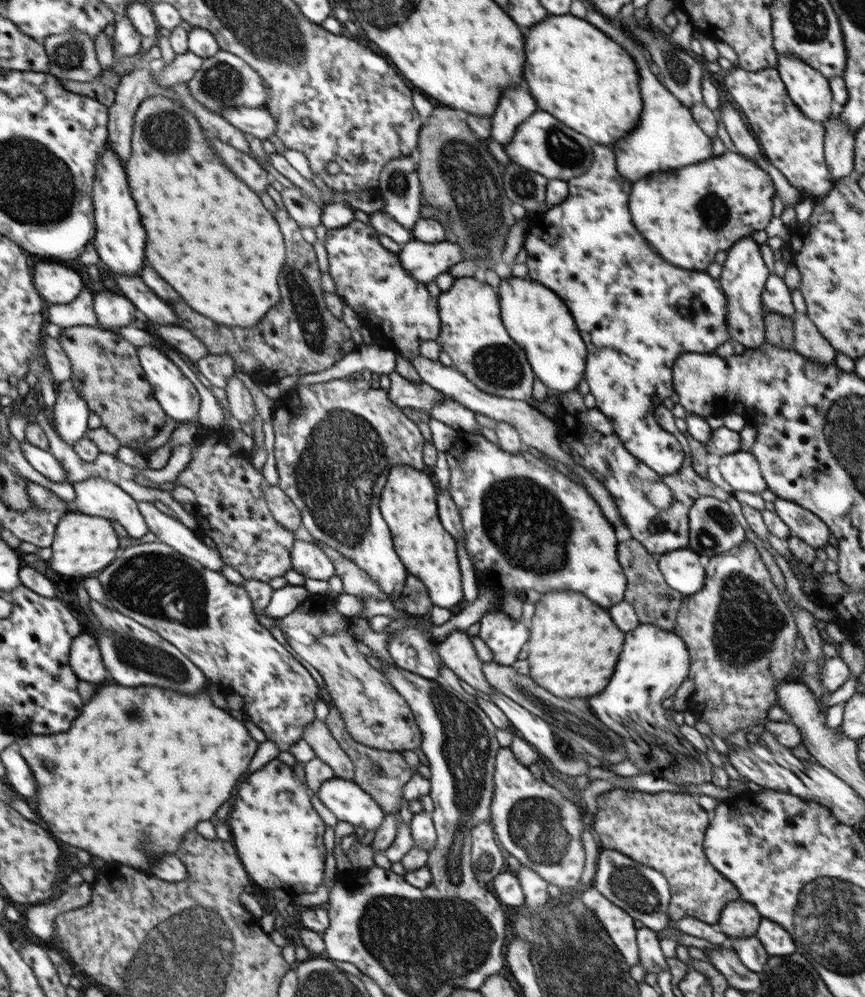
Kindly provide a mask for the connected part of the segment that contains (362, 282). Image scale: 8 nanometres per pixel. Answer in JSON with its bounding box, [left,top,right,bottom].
[325,219,441,359]

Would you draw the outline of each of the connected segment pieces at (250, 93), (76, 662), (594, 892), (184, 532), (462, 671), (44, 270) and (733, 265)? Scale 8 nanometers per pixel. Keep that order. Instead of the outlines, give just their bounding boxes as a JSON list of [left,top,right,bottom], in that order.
[[188,49,266,116],[70,634,106,682],[580,884,640,965],[138,501,226,572],[436,632,493,698],[35,261,84,304],[718,235,771,349]]

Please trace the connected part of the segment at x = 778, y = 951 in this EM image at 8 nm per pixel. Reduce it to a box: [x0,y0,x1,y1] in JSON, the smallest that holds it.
[755,918,796,957]

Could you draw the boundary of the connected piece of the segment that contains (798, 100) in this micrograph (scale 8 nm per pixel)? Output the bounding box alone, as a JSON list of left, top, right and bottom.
[776,54,838,126]

